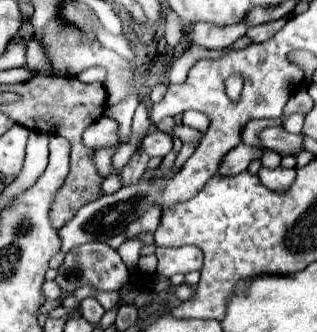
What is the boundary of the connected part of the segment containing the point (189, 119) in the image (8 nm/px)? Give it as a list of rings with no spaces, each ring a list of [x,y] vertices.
[[[188,110],[188,112],[184,112],[184,116],[182,116],[182,124],[206,132],[210,120],[208,120],[206,114],[200,114],[200,112],[196,112],[196,110]]]

